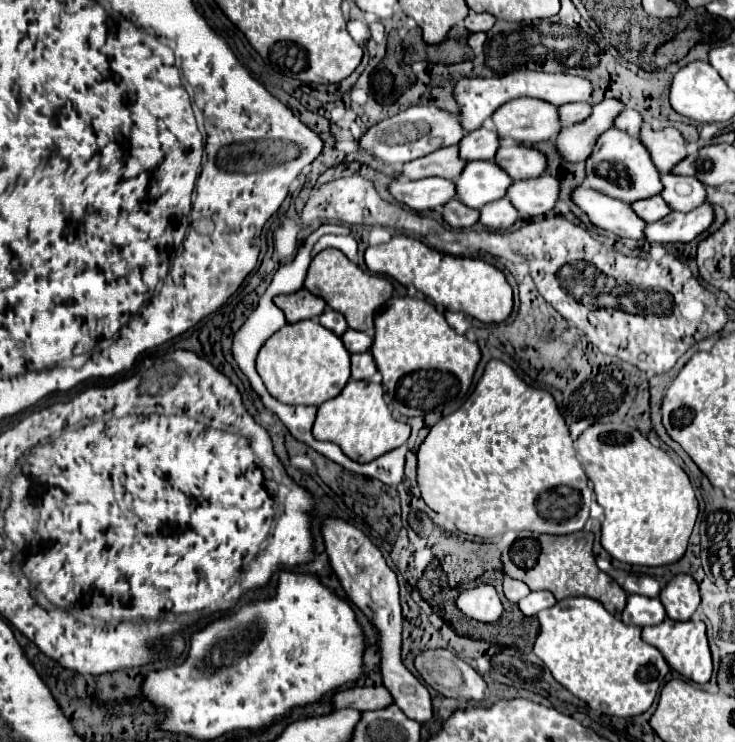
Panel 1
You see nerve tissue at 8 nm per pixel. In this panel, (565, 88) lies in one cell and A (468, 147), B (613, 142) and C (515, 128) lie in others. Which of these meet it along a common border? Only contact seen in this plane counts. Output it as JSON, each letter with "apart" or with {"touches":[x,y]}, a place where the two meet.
{"A":{"touches":[475,129]},"B":"apart","C":{"touches":[520,97]}}

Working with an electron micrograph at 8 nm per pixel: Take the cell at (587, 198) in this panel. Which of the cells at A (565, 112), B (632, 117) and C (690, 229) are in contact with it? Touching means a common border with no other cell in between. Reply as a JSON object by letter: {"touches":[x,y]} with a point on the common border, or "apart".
{"A":"apart","B":"apart","C":{"touches":[643,232]}}

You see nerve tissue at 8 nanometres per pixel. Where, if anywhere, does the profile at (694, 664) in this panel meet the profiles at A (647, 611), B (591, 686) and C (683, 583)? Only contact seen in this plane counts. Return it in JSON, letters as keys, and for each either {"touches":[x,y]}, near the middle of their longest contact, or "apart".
{"A":{"touches":[654,624]},"B":{"touches":[656,648]},"C":{"touches":[677,620]}}

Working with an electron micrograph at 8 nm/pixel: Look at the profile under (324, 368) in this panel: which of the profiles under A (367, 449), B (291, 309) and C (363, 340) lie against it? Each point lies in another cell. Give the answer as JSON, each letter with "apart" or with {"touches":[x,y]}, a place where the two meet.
{"A":{"touches":[336,395]},"B":{"touches":[302,320]},"C":{"touches":[344,344]}}

